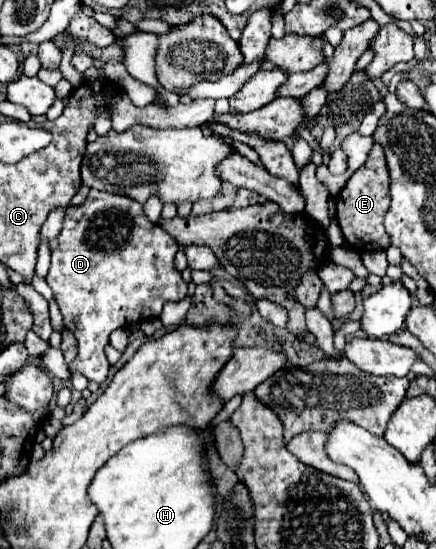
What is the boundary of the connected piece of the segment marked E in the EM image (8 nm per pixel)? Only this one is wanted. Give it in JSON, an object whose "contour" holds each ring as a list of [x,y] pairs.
{"contour":[[[379,143],[373,145],[367,161],[363,167],[359,167],[353,177],[347,181],[345,189],[337,195],[337,221],[343,231],[343,237],[347,239],[345,243],[359,251],[385,251],[391,245],[389,235],[385,233],[383,227],[383,217],[389,211],[389,169],[385,161],[385,151]]]}

